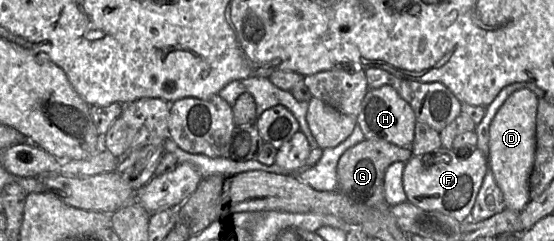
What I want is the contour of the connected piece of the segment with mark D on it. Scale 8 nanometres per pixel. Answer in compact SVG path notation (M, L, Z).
M526 88L513 92L495 114L489 127L488 165L502 191L506 209L521 212L530 198L530 176L535 162L538 98Z

